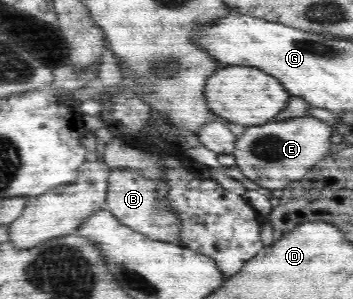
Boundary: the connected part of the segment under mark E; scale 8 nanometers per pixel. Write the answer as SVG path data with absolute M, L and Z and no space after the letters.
M311 116L254 125L248 127L240 139L236 139L236 165L256 185L266 189L282 189L290 181L302 179L312 165L326 157L328 149L336 149L330 141L333 134L333 125Z

